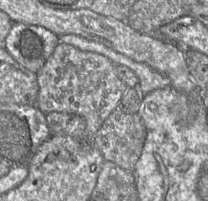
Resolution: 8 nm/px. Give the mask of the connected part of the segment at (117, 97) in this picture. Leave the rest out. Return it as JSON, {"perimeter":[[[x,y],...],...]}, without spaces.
{"perimeter":[[[62,42],[58,43],[36,75],[38,82],[36,106],[39,110],[44,114],[64,112],[83,117],[90,142],[103,122],[117,108],[128,89],[117,76],[116,65],[109,58],[96,52],[81,51]]]}

